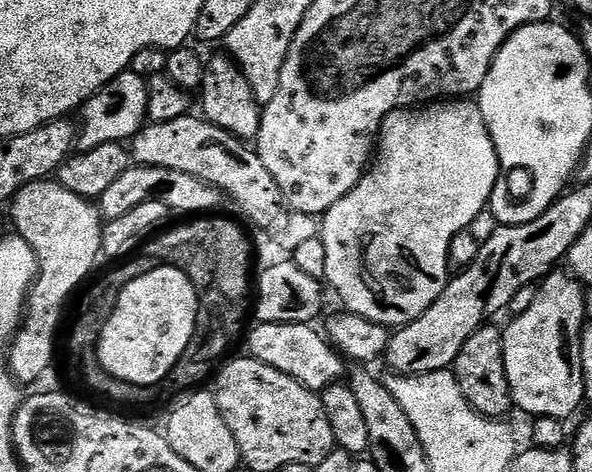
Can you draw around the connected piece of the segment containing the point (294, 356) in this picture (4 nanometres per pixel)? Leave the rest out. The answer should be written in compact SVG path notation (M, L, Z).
M255 322L250 331L249 358L260 361L264 365L272 365L272 369L280 369L292 381L300 381L304 389L321 392L331 383L343 378L343 356L339 355L317 326L309 323L260 323Z

